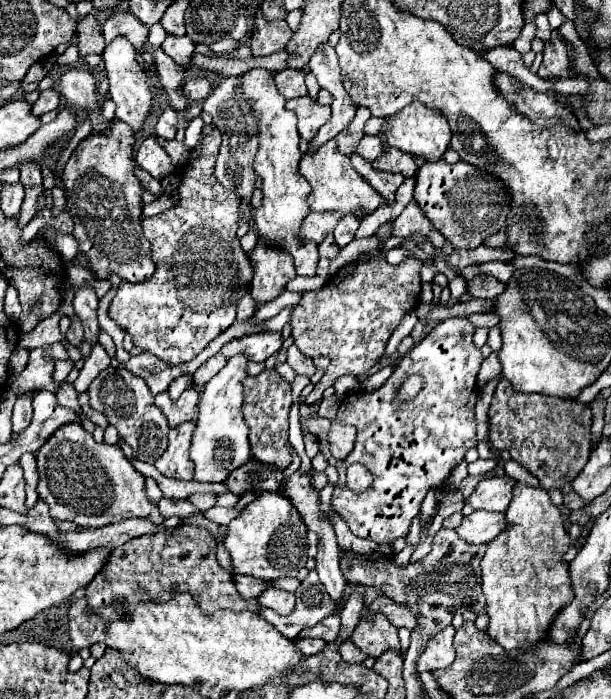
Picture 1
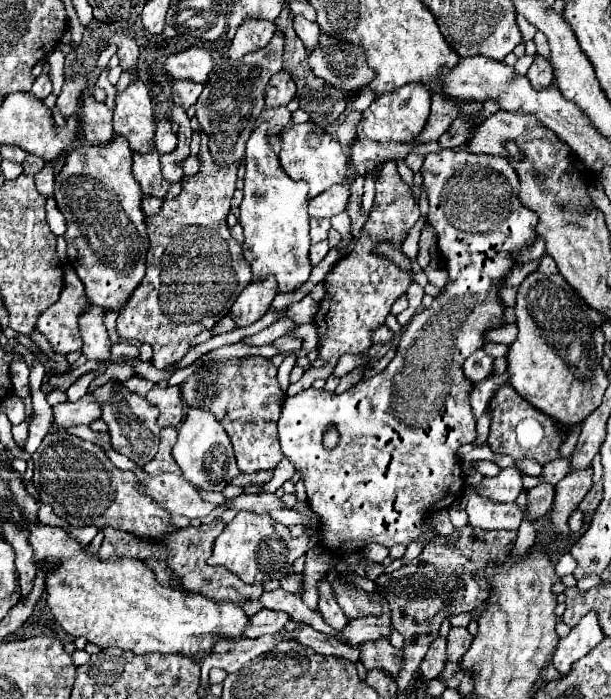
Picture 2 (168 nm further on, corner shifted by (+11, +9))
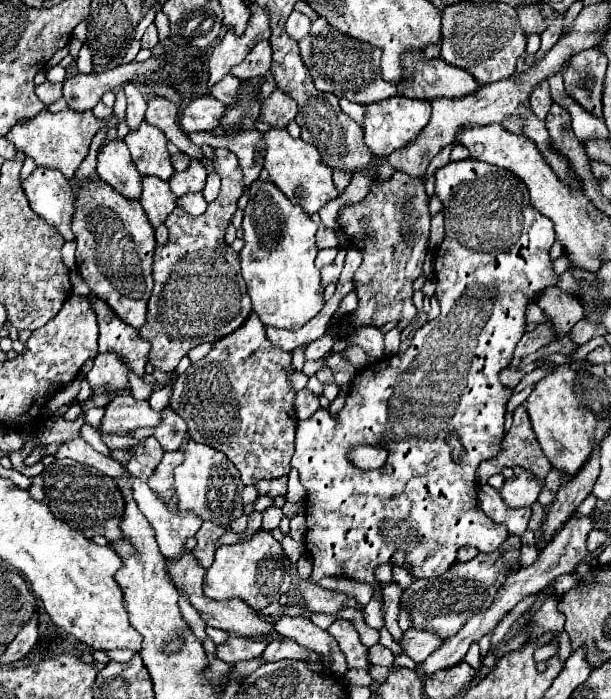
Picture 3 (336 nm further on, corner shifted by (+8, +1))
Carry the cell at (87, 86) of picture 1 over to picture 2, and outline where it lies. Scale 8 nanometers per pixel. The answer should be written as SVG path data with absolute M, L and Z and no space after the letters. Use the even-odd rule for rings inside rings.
M83 97L81 101L81 129L85 139L91 145L103 145L113 139L111 127L113 111L105 105L95 101L93 97Z

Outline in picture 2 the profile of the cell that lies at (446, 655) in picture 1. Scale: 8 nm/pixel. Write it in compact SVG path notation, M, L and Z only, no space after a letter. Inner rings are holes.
M437 635L433 645L429 645L425 659L419 665L419 671L425 679L435 679L443 671L443 663L447 659L447 639Z

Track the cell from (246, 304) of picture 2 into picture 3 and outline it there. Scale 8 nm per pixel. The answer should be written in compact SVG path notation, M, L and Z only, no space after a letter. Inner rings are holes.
M252 313L252 315L248 317L248 321L246 321L240 329L236 329L236 333L230 333L228 337L222 337L220 341L216 341L206 357L202 357L200 361L192 363L182 375L178 375L178 379L176 379L174 385L172 385L170 407L172 407L172 411L176 411L176 413L186 421L186 425L188 425L188 435L190 435L192 441L202 441L204 445L212 445L212 449L224 453L224 455L236 465L236 469L240 471L242 483L244 483L244 485L256 485L260 479L282 477L282 475L288 475L290 469L292 469L292 467L290 467L290 459L292 459L292 453L294 453L294 435L296 435L296 421L298 421L296 409L294 409L296 391L294 391L294 387L292 387L290 381L288 381L288 377L290 377L292 371L294 371L294 367L292 367L292 357L290 357L290 353L282 351L280 347L272 345L272 343L266 339L266 327L264 327L262 321L256 317L256 313Z

